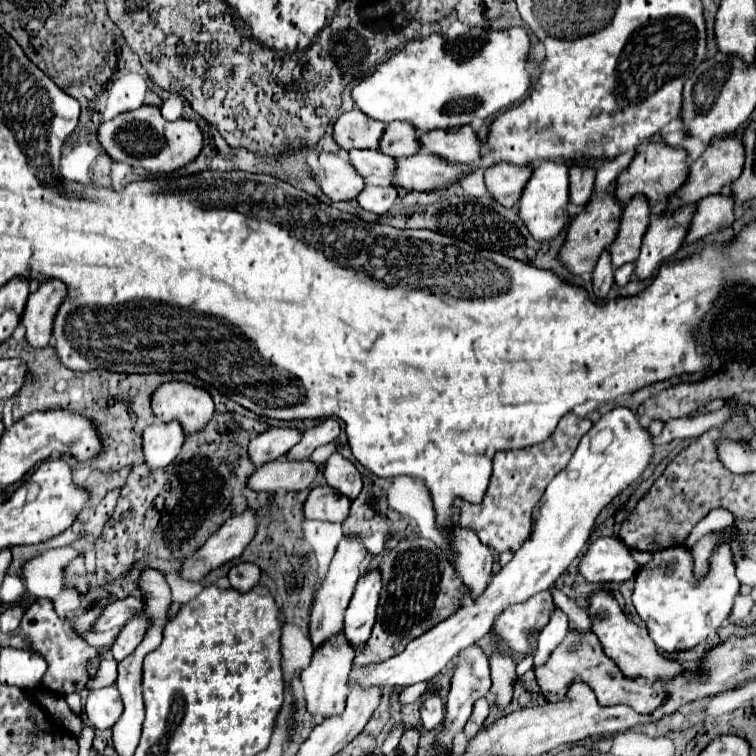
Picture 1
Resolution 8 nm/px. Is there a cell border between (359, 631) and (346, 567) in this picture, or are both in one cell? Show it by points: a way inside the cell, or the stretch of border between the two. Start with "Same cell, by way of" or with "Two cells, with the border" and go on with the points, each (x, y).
Two cells, with the border (342, 632), (346, 609), (354, 596), (357, 582), (364, 571)

